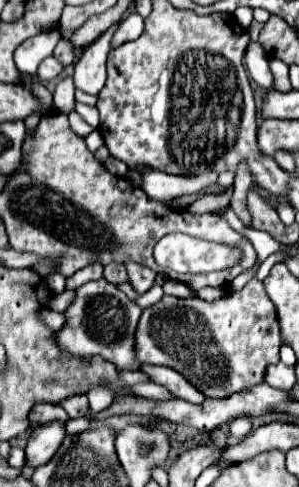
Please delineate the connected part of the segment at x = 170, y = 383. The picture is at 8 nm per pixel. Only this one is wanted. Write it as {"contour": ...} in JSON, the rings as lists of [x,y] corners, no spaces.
{"contour":[[[144,365],[142,371],[158,385],[166,387],[174,397],[184,399],[188,403],[202,403],[204,397],[200,395],[200,391],[196,391],[180,373],[176,373],[170,367],[158,367],[158,365]]]}

